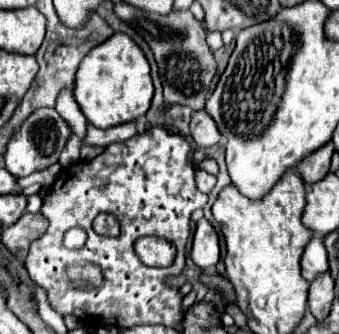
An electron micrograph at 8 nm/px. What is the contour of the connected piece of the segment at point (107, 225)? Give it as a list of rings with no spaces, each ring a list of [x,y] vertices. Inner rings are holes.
[[[99,214],[92,226],[95,228],[95,232],[101,236],[119,236],[120,234],[120,224],[117,222],[117,218],[111,214]]]

